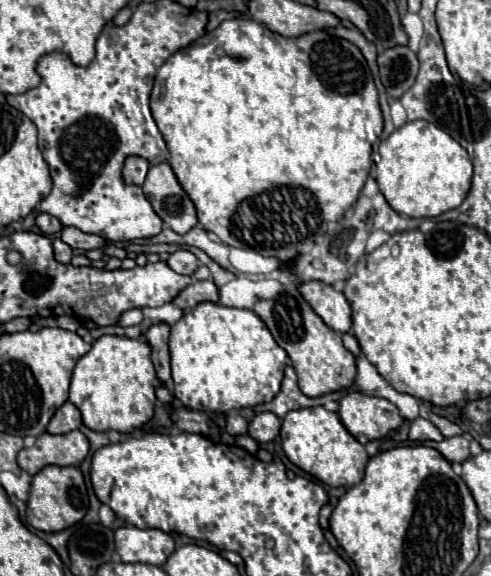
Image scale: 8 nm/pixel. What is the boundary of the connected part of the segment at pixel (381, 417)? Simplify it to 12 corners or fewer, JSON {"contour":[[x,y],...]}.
{"contour":[[359,392],[339,400],[339,418],[361,444],[403,424],[395,404]]}

